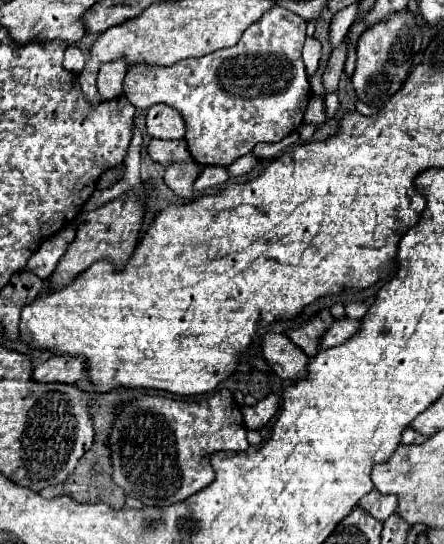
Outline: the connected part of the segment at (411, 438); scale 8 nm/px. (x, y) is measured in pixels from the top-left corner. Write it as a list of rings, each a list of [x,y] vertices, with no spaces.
[[[405,428],[403,430],[403,436],[401,436],[401,444],[403,446],[407,446],[407,444],[423,444],[427,440],[427,436],[421,436],[421,434],[417,434],[415,430],[411,430],[411,428]]]

